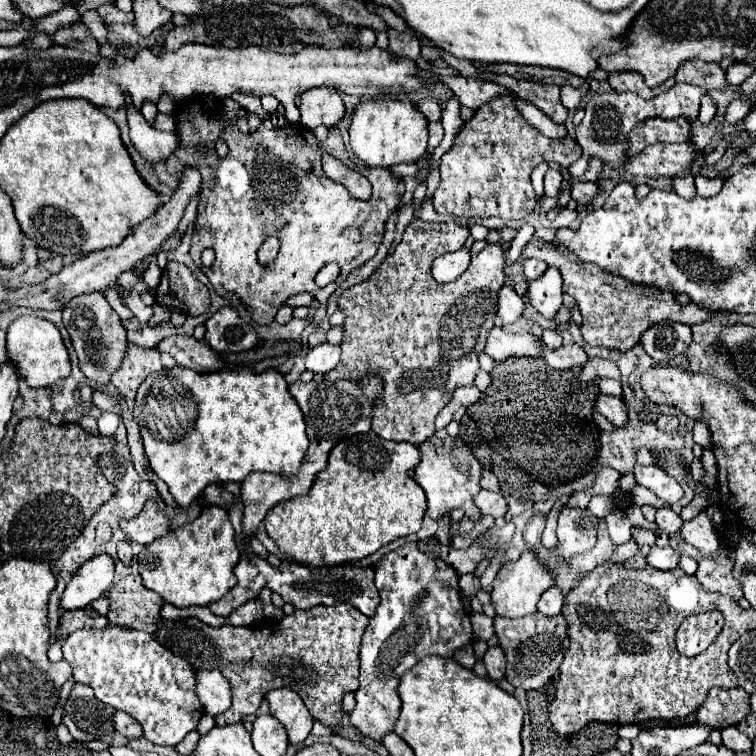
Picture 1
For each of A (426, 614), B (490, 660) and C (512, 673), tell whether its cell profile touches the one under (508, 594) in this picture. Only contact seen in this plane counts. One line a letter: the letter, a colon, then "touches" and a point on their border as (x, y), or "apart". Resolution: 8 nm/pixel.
A: apart
B: apart
C: touches (515, 617)

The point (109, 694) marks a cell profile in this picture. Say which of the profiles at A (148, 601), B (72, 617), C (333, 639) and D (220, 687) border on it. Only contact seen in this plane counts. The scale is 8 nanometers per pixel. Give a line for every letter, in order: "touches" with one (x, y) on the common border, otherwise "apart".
A: touches (132, 628)
B: touches (88, 627)
C: touches (182, 657)
D: touches (195, 692)

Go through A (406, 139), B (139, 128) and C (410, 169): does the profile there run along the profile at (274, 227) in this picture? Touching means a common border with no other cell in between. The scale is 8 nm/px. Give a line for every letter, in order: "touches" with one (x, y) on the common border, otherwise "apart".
A: touches (376, 166)
B: touches (176, 146)
C: touches (394, 173)

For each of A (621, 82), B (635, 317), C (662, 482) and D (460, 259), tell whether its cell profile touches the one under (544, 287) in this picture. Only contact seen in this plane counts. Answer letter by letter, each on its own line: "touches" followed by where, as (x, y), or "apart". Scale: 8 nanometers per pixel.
A: apart
B: touches (561, 274)
C: apart
D: apart

